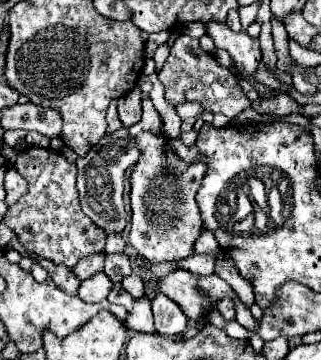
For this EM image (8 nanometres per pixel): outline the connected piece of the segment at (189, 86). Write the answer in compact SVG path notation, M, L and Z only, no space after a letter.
M181 34L173 42L167 64L159 72L159 80L165 86L165 100L173 106L181 104L183 100L199 102L205 110L213 114L225 114L229 118L239 116L245 108L251 106L251 100L243 94L241 84L233 76L233 72L219 66L211 54L199 50L199 40L185 36L185 34Z

